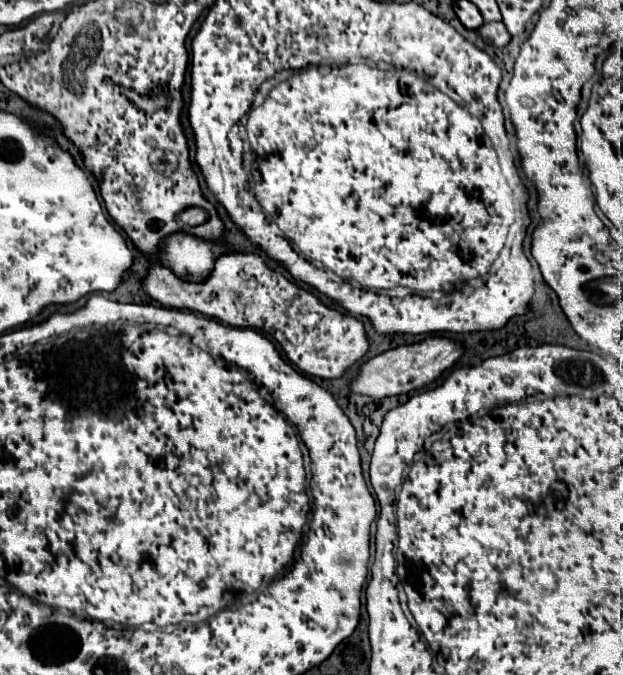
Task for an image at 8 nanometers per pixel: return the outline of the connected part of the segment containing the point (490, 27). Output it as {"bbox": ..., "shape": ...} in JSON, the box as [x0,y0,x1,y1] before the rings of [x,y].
{"bbox":[480,23,510,47],"shape":[[[484,23],[480,27],[480,35],[486,43],[492,43],[496,47],[506,47],[510,43],[510,33],[504,23]]]}

